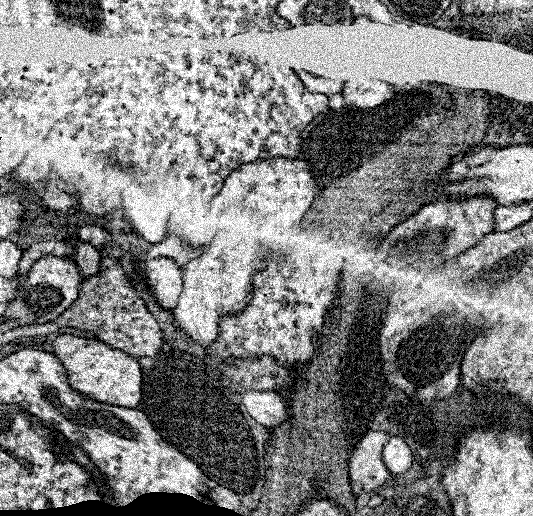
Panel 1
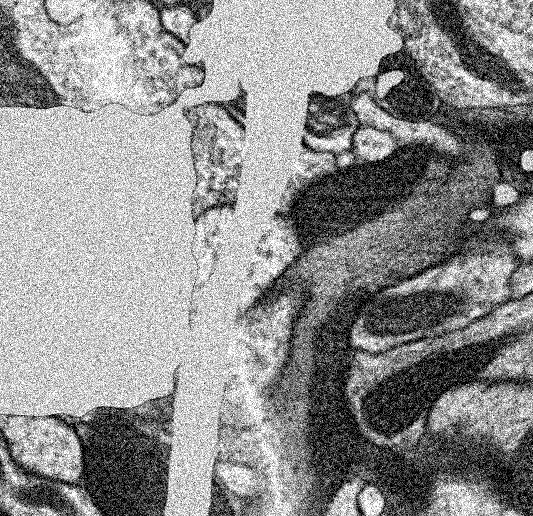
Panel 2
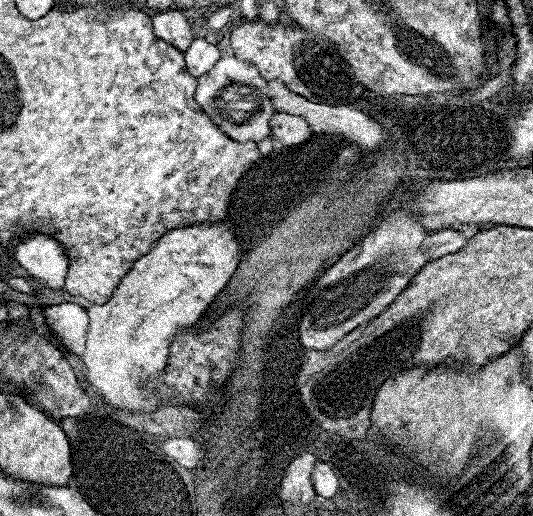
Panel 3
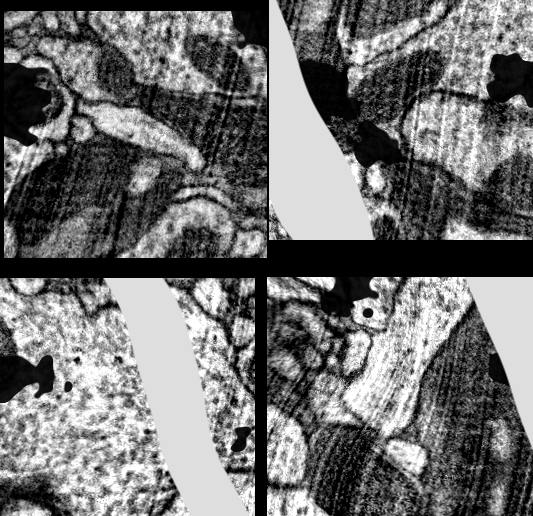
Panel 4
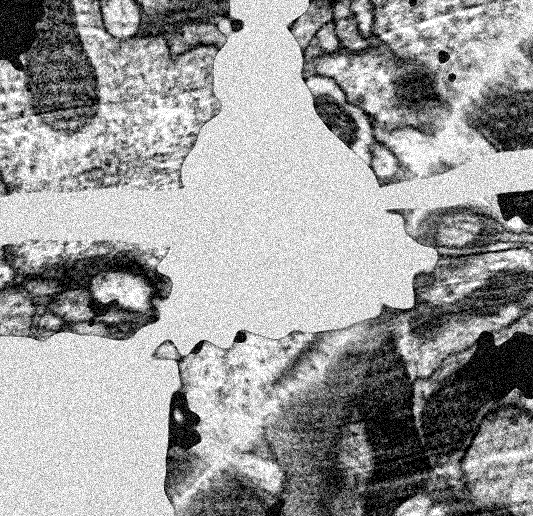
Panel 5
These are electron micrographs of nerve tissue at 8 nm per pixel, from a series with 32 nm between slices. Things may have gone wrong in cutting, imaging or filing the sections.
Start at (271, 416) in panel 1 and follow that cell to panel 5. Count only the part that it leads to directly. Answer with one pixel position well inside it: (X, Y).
(265, 473)

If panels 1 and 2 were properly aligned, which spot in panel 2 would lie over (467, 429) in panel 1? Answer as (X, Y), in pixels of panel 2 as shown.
(434, 468)

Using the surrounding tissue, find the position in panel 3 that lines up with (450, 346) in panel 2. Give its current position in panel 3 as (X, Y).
(382, 327)

